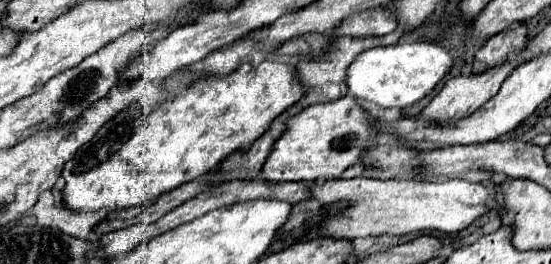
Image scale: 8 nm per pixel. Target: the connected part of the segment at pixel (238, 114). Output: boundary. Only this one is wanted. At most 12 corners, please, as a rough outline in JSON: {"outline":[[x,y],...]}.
{"outline":[[264,60],[166,80],[64,166],[70,212],[148,204],[246,150],[304,94]]}

